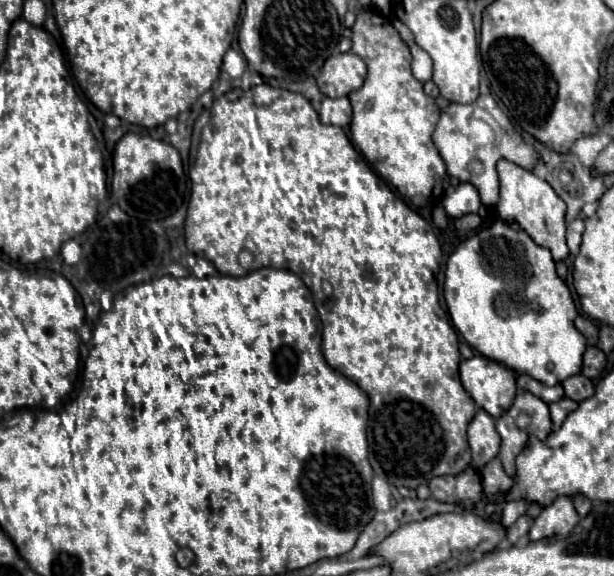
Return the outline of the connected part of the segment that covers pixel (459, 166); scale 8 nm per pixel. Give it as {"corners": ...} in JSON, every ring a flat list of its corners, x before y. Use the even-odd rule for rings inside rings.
{"corners":[[480,95,470,105,452,103,444,107,432,139,446,163,448,175,460,179,462,183,470,183,472,187,476,187,476,191,480,193,482,205,488,209,494,209,498,201,496,163,500,159,508,159,530,171,540,163,538,151,524,143,524,139,514,131,510,119,502,113,498,103,490,95],[480,113,482,117,478,117]]}

